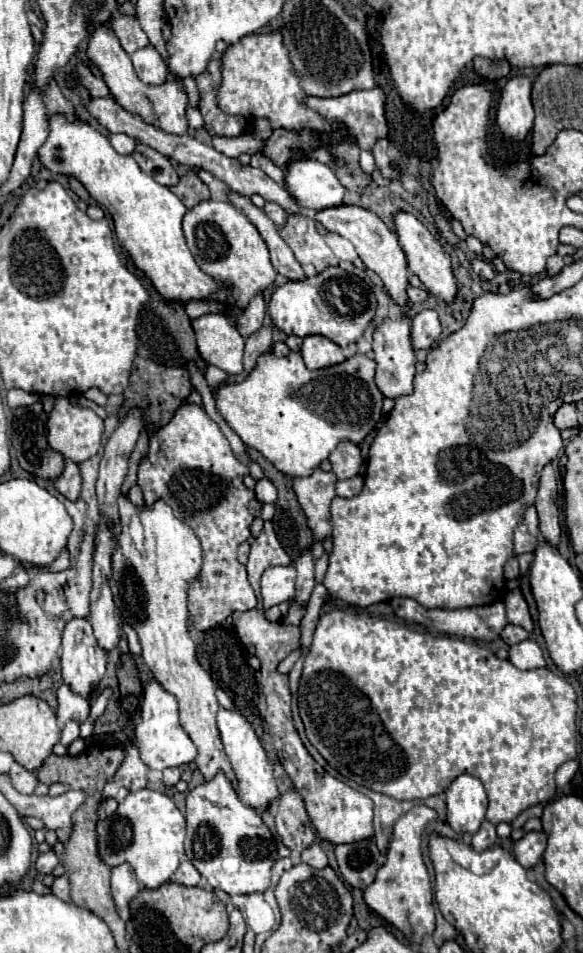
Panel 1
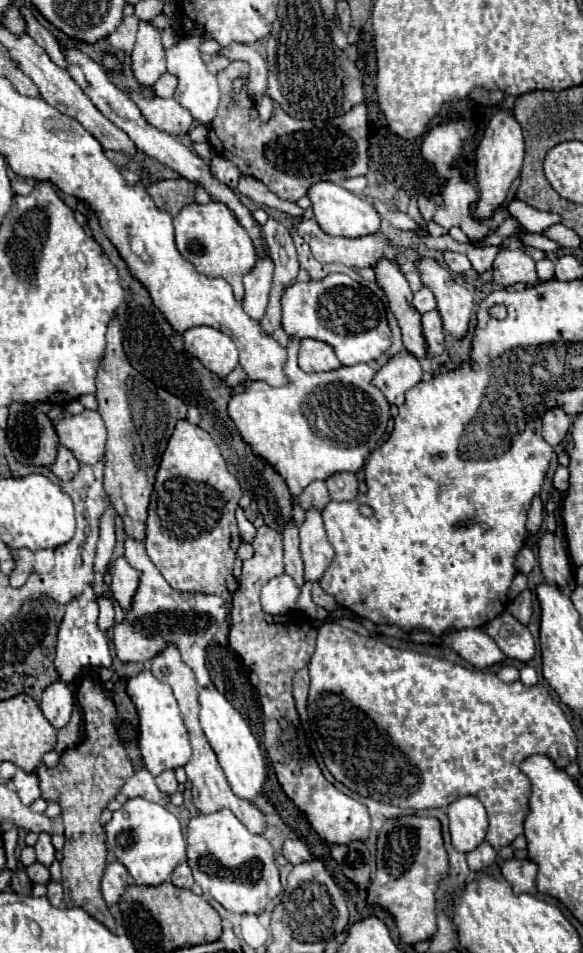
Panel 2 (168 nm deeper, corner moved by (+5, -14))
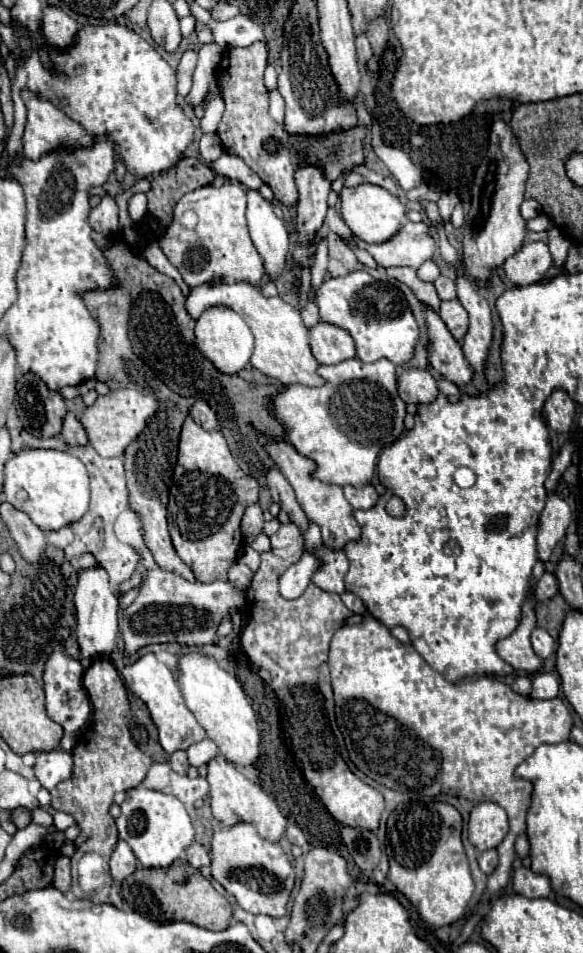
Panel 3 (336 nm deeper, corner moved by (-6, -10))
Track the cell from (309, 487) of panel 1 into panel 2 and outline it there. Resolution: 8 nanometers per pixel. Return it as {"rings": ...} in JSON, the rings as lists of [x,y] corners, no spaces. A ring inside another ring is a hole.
{"rings":[[[311,508],[303,526],[299,526],[301,536],[301,558],[305,564],[305,582],[319,582],[323,572],[335,558],[331,544],[327,542],[321,512]]]}

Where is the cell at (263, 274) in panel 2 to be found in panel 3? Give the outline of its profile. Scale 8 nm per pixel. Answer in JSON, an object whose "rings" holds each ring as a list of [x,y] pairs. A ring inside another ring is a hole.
{"rings":[[[256,190],[248,192],[246,218],[252,242],[264,264],[264,272],[272,282],[276,282],[286,268],[286,256],[290,246],[288,230],[284,222],[272,212],[272,204],[264,200],[262,194]]]}

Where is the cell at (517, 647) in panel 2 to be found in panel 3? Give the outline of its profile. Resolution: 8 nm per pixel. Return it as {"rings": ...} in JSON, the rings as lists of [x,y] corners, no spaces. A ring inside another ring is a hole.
{"rings":[[[534,628],[530,640],[532,640],[534,652],[536,652],[540,658],[548,658],[548,656],[552,654],[552,650],[554,650],[554,640],[552,640],[552,636],[550,636],[544,628]]]}

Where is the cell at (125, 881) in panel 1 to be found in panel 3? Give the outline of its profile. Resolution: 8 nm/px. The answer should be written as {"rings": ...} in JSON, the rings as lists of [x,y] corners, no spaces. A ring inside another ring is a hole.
{"rings":[[[118,842],[116,850],[112,852],[112,858],[110,858],[110,874],[112,874],[112,878],[118,884],[122,884],[122,880],[126,876],[130,876],[136,870],[136,866],[138,866],[138,862],[136,862],[136,856],[130,850],[130,846],[126,842]]]}

